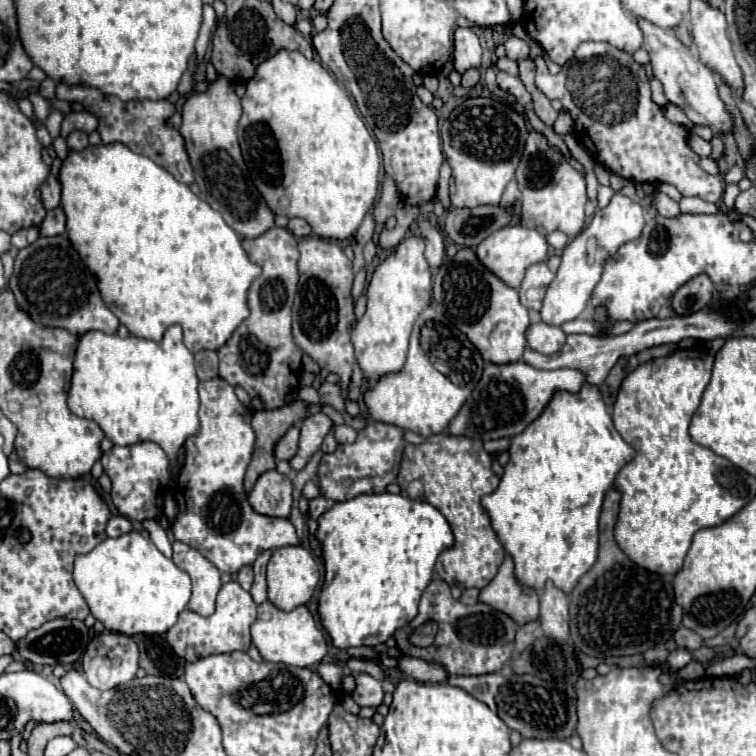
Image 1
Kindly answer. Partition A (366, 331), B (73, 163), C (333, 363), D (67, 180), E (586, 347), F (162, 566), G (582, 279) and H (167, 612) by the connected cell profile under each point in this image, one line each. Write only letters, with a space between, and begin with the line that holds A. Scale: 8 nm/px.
A
B D
C
E
F H
G

